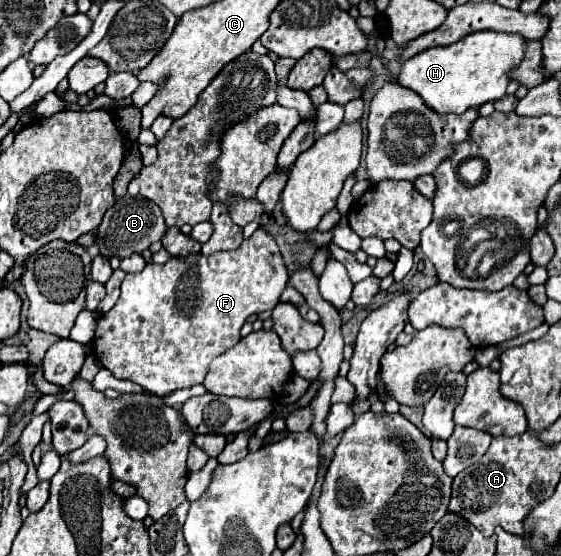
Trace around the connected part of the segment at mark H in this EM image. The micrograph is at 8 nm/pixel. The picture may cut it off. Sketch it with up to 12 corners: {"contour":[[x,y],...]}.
{"contour":[[473,32],[409,58],[397,84],[441,116],[503,98],[519,34]]}

